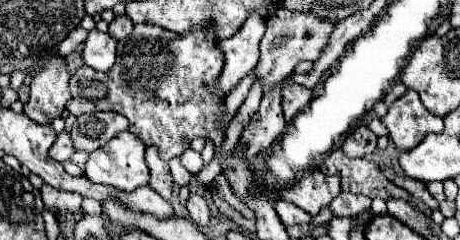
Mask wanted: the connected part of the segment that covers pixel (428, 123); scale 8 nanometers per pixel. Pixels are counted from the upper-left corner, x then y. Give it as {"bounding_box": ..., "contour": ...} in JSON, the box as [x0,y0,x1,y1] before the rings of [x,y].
{"bounding_box":[381,91,443,151],"contour":[[[415,91],[399,97],[381,121],[389,129],[391,141],[403,151],[417,147],[425,135],[443,131],[443,119],[431,115]]]}

